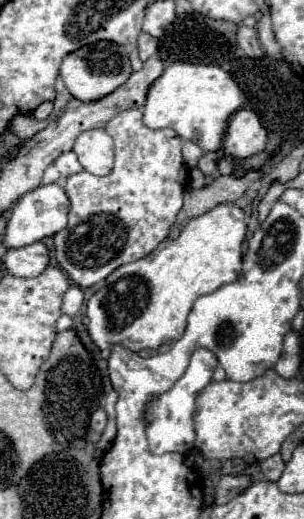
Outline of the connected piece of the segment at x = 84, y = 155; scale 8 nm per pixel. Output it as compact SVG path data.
M88 130L76 138L74 152L82 164L82 168L90 174L104 176L112 170L114 162L114 142L106 134L106 130Z

